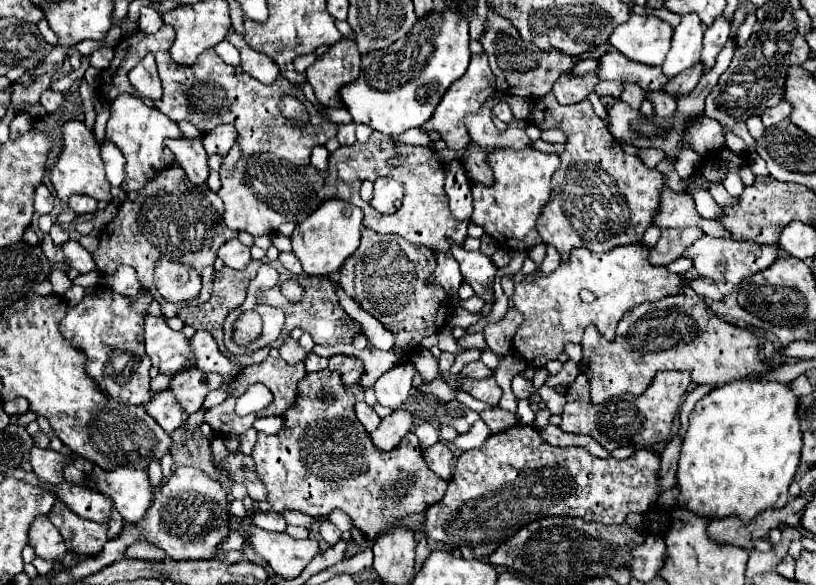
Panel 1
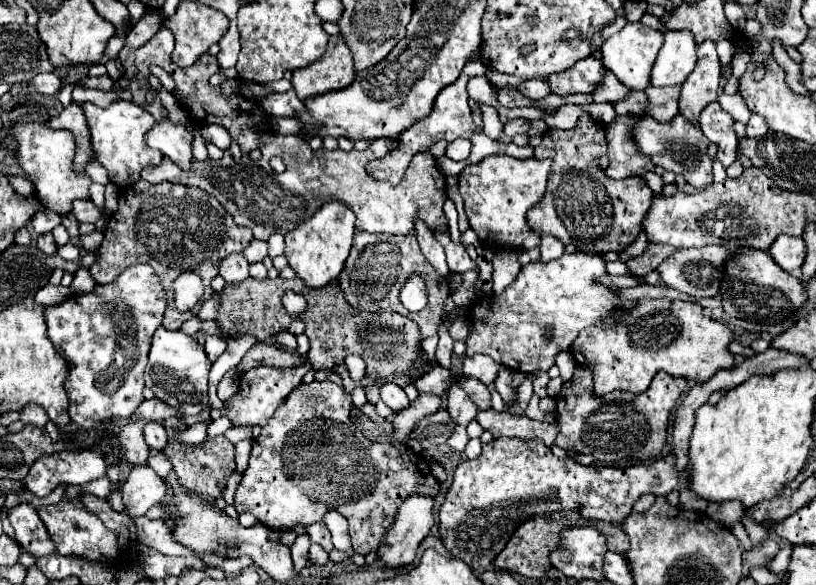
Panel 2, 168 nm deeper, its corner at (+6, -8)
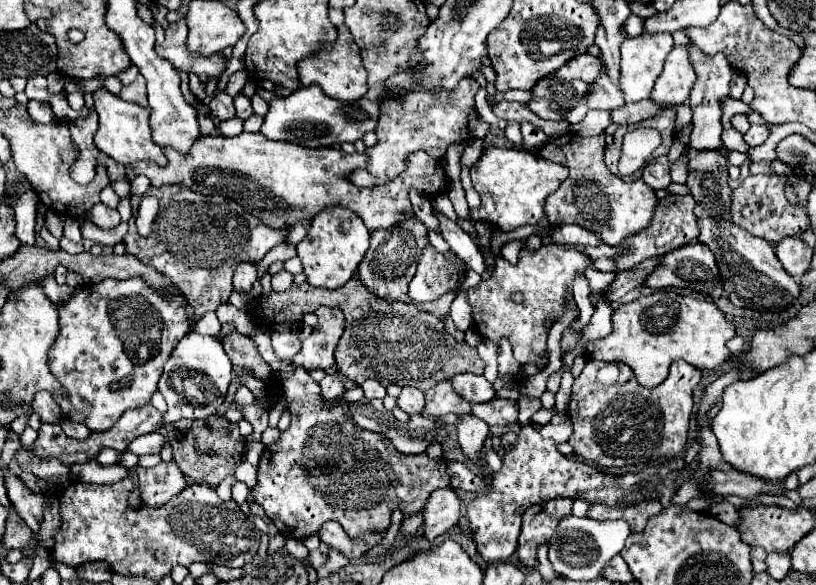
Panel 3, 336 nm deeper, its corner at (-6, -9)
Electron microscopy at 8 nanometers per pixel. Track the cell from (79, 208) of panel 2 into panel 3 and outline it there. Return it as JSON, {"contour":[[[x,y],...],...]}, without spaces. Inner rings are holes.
{"contour":[[[101,202],[95,204],[95,206],[89,210],[89,218],[93,220],[93,224],[97,224],[97,226],[103,228],[103,230],[115,228],[115,226],[121,222],[119,212],[113,210],[113,208],[109,208],[109,206],[105,206],[105,204],[101,204]]]}

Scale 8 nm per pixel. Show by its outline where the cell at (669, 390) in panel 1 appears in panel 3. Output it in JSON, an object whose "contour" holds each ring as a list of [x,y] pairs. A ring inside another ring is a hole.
{"contour":[[[589,360],[581,376],[573,382],[567,414],[573,422],[569,444],[585,462],[603,468],[623,468],[639,472],[647,466],[669,464],[687,444],[689,416],[693,410],[693,388],[701,372],[683,362],[671,364],[669,376],[657,388],[643,388],[631,368],[621,362]]]}

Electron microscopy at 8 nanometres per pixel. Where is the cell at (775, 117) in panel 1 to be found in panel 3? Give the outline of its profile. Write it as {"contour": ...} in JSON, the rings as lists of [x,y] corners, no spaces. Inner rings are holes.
{"contour":[[[751,124],[747,134],[743,134],[743,140],[753,148],[763,144],[769,138],[769,126],[767,124]]]}

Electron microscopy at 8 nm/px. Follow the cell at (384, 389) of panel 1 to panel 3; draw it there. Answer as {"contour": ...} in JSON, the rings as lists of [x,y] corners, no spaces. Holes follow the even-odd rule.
{"contour":[[[405,386],[401,396],[397,398],[397,406],[401,406],[407,414],[421,414],[425,406],[425,394],[417,388]]]}

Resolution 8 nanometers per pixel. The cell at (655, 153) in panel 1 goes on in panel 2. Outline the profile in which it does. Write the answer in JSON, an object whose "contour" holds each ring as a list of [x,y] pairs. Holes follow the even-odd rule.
{"contour":[[[617,115],[613,123],[605,125],[605,135],[609,143],[609,167],[607,175],[613,179],[625,179],[631,175],[641,175],[647,171],[653,171],[655,165],[651,157],[641,153],[629,133],[621,131],[631,131],[631,127],[641,119],[643,115]]]}

